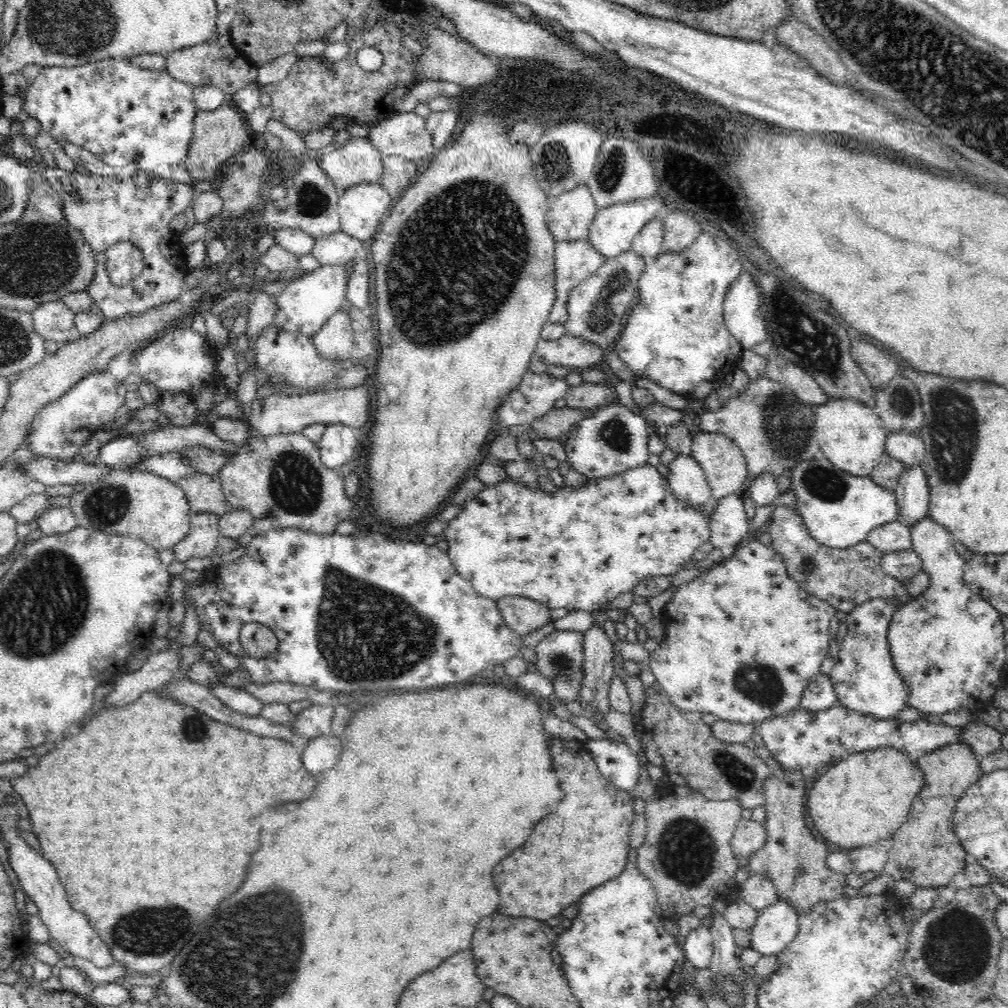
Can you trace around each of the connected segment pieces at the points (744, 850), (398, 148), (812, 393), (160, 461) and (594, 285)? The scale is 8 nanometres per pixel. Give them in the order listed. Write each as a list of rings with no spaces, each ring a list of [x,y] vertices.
[[[740,819],[731,846],[738,859],[744,861],[766,845],[767,830],[756,819]]]
[[[414,111],[394,113],[370,127],[367,136],[381,156],[401,156],[423,166],[435,154],[426,119]]]
[[[772,353],[768,361],[766,376],[775,382],[784,383],[801,401],[815,407],[831,398],[804,369],[779,354]]]
[[[178,451],[163,453],[160,455],[148,455],[144,457],[139,463],[136,463],[132,471],[151,472],[152,474],[159,474],[166,478],[166,480],[180,480],[186,478],[190,472],[195,472],[192,465],[180,456]]]
[[[622,252],[618,258],[607,260],[583,284],[577,285],[568,300],[568,320],[563,324],[564,331],[568,335],[580,336],[607,352],[621,336],[620,326],[624,314],[628,314],[630,306],[634,306],[637,300],[636,290],[646,262],[636,252]]]

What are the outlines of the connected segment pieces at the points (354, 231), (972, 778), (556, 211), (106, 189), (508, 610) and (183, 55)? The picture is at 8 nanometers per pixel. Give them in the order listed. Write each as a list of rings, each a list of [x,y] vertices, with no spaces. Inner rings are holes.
[[[379,182],[348,187],[339,195],[338,212],[341,230],[368,245],[394,198]]]
[[[965,743],[946,744],[916,760],[924,773],[924,786],[913,798],[911,812],[893,835],[894,845],[888,860],[878,874],[889,874],[894,880],[910,880],[917,888],[946,887],[958,872],[964,872],[969,859],[954,831],[953,816],[960,796],[981,777],[977,755]]]
[[[580,185],[548,201],[546,223],[557,243],[588,239],[597,210],[590,189]]]
[[[46,167],[43,170],[43,175],[50,181],[52,187],[58,191],[60,198],[63,202],[63,213],[65,218],[69,222],[69,224],[76,228],[83,236],[84,239],[87,240],[87,244],[92,248],[92,251],[95,253],[96,261],[98,262],[98,266],[95,271],[94,280],[92,280],[92,284],[86,288],[85,292],[92,297],[92,301],[97,308],[102,311],[102,318],[104,321],[112,322],[112,320],[120,320],[126,316],[138,316],[138,314],[144,314],[146,311],[150,311],[154,308],[159,308],[161,305],[172,303],[173,301],[178,301],[179,297],[186,292],[186,284],[184,283],[184,278],[186,276],[186,263],[185,257],[183,255],[183,247],[181,242],[179,241],[178,233],[173,232],[170,229],[170,222],[176,216],[176,214],[180,214],[184,212],[190,203],[193,202],[193,198],[196,195],[196,191],[194,190],[193,183],[190,183],[186,179],[181,179],[178,181],[175,180],[164,180],[162,178],[156,178],[154,175],[150,175],[147,172],[141,171],[138,175],[132,177],[132,179],[128,179],[127,181],[119,181],[116,178],[112,178],[109,176],[100,176],[90,173],[89,175],[86,174],[86,171],[79,172],[79,171],[68,171],[64,170],[60,167]],[[118,242],[132,242],[134,246],[140,248],[142,250],[144,256],[144,269],[142,270],[139,278],[136,280],[134,284],[127,285],[127,286],[116,286],[110,283],[110,278],[108,278],[108,273],[106,271],[106,250],[110,248],[110,246],[114,246],[114,244],[118,244]]]
[[[505,596],[496,604],[504,622],[520,637],[540,630],[551,621],[551,608],[529,598]]]
[[[206,41],[191,47],[182,47],[165,54],[165,71],[175,78],[189,84],[192,88],[214,85],[223,90],[228,97],[238,92],[248,83],[257,82],[258,66],[250,63],[233,45],[220,48],[216,42]]]

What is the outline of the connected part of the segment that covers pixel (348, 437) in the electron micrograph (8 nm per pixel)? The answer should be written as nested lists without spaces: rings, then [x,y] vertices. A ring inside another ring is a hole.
[[[327,424],[322,438],[317,442],[324,465],[339,470],[358,453],[358,441],[354,429],[342,424]]]

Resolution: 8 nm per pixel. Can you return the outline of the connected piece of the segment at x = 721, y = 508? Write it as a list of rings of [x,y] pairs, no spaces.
[[[732,494],[712,507],[710,542],[715,549],[731,550],[749,539],[750,520],[743,503],[744,494]]]

